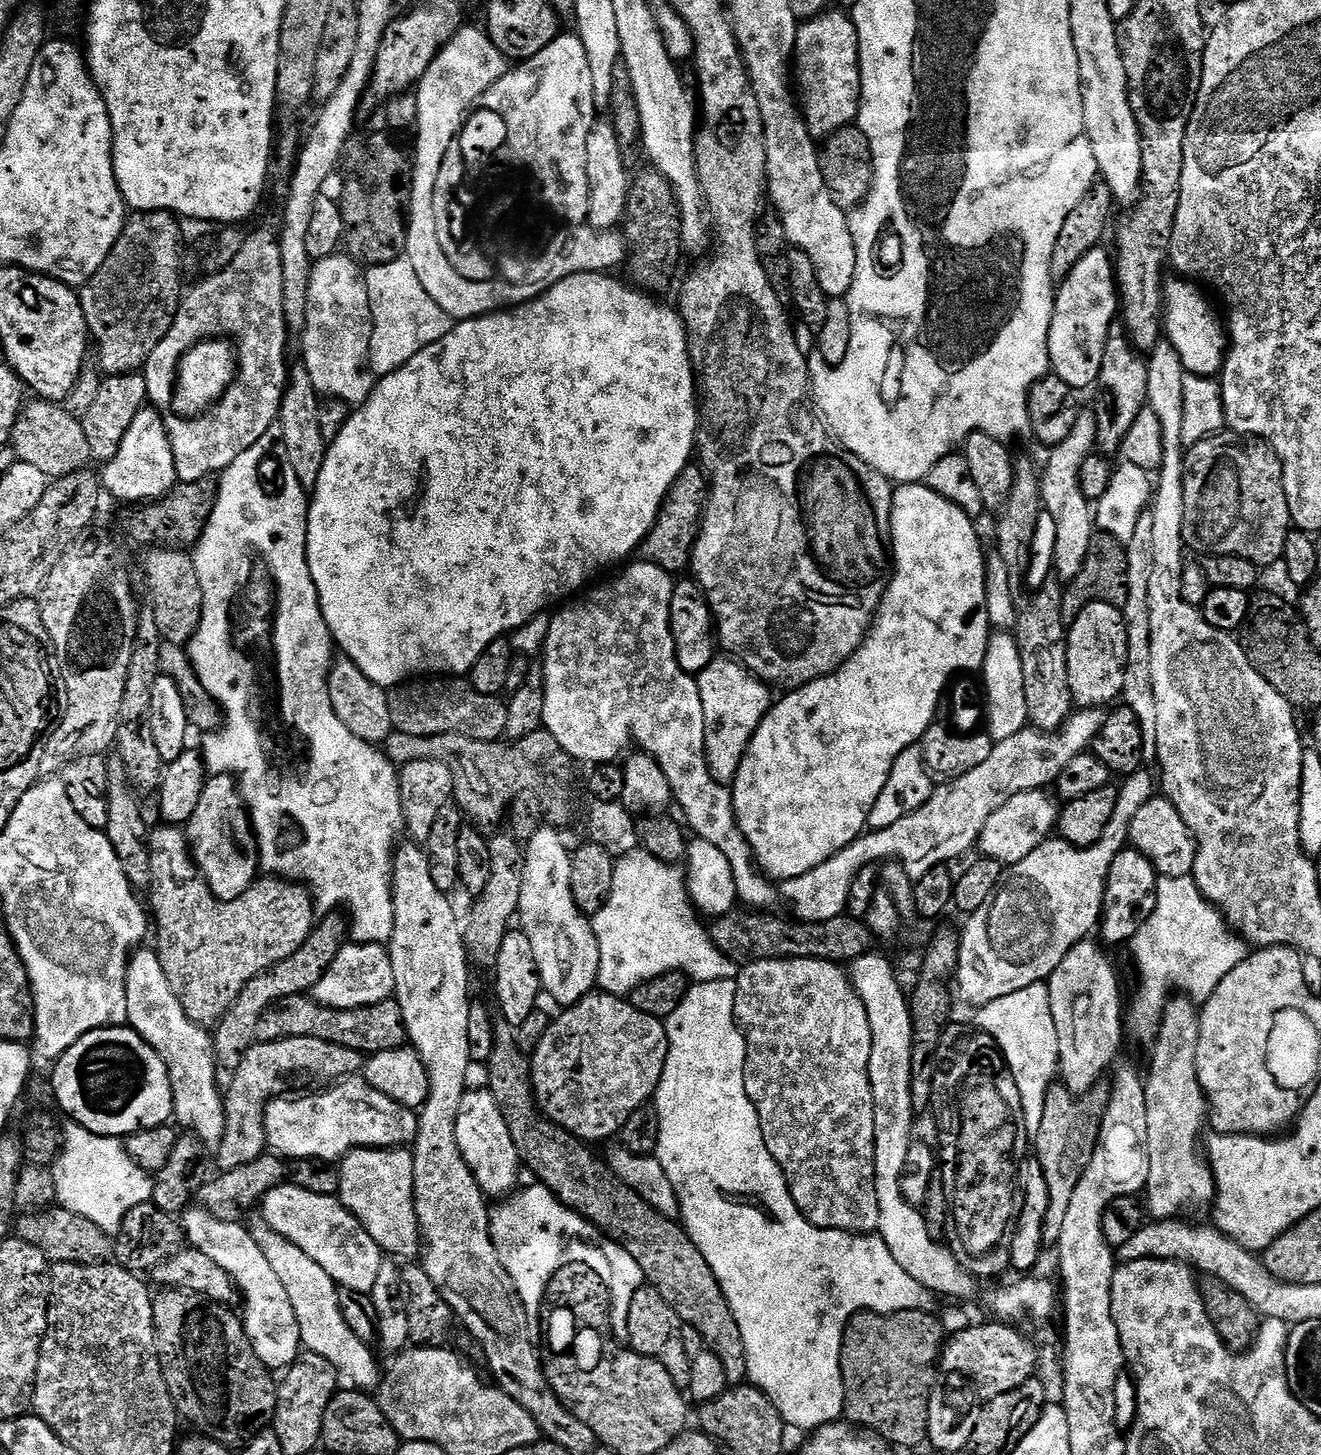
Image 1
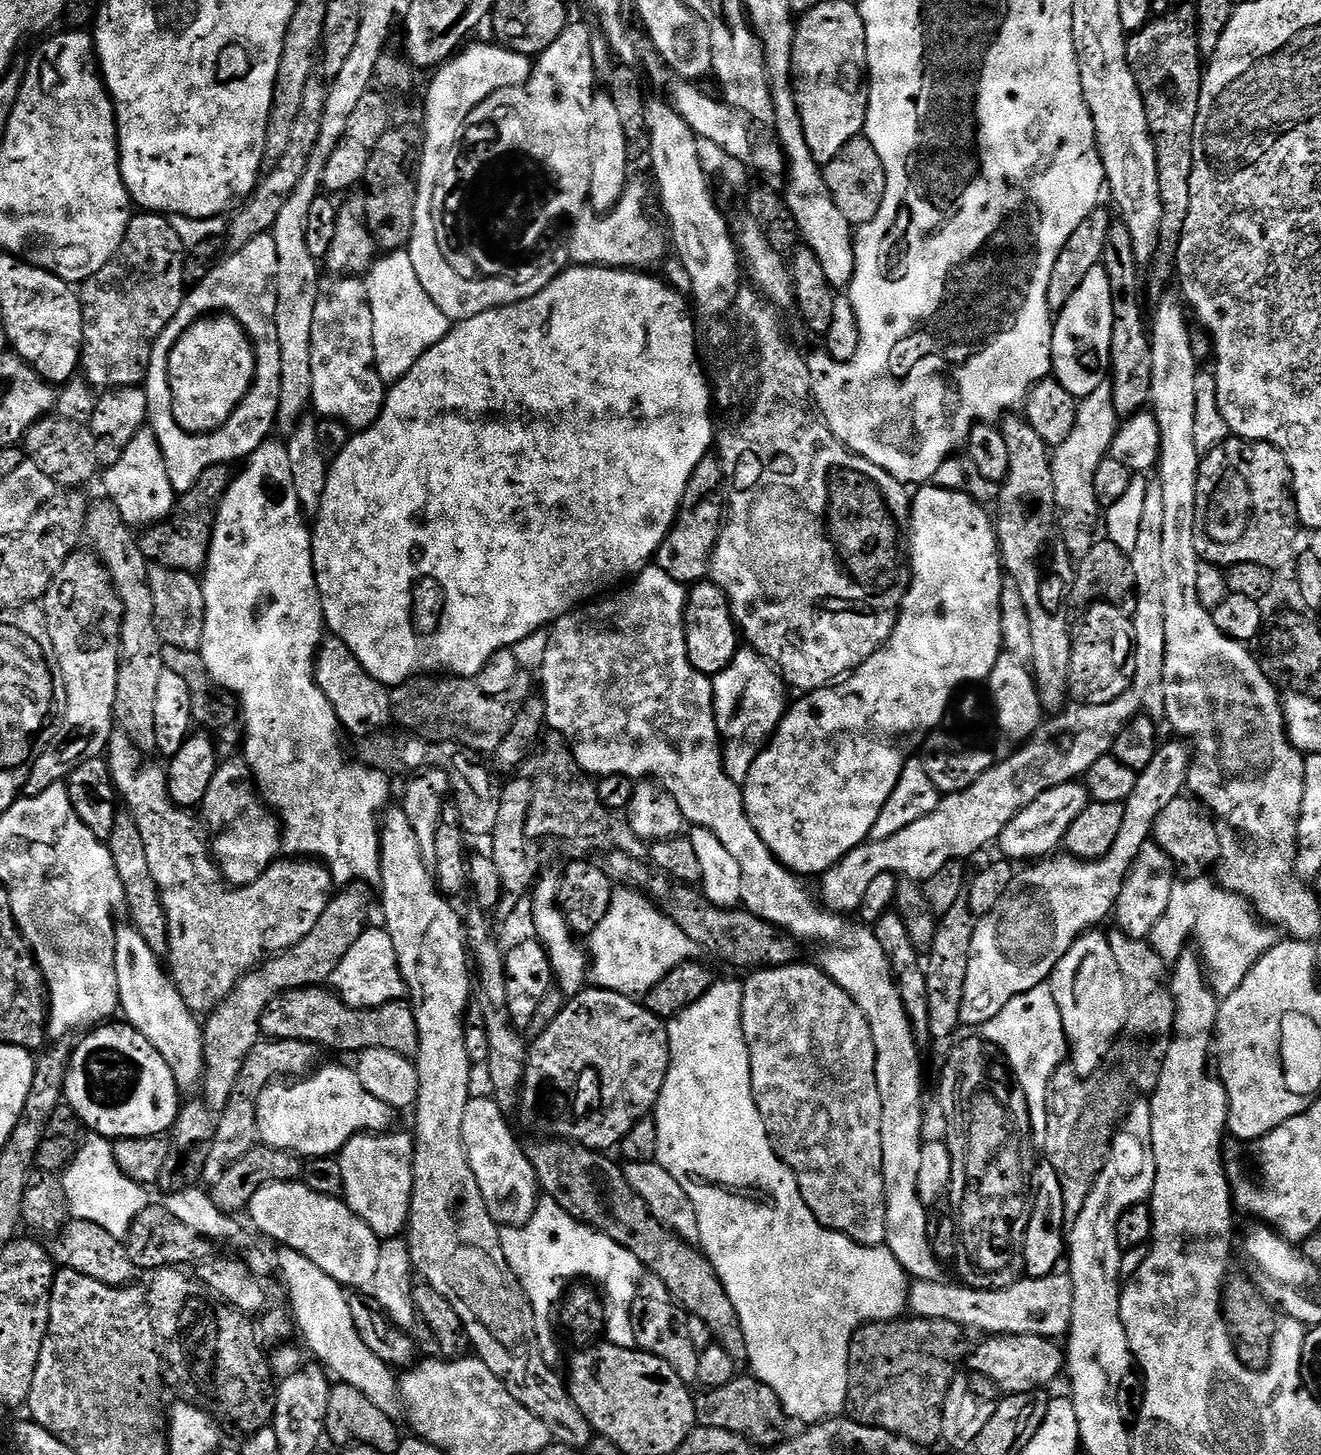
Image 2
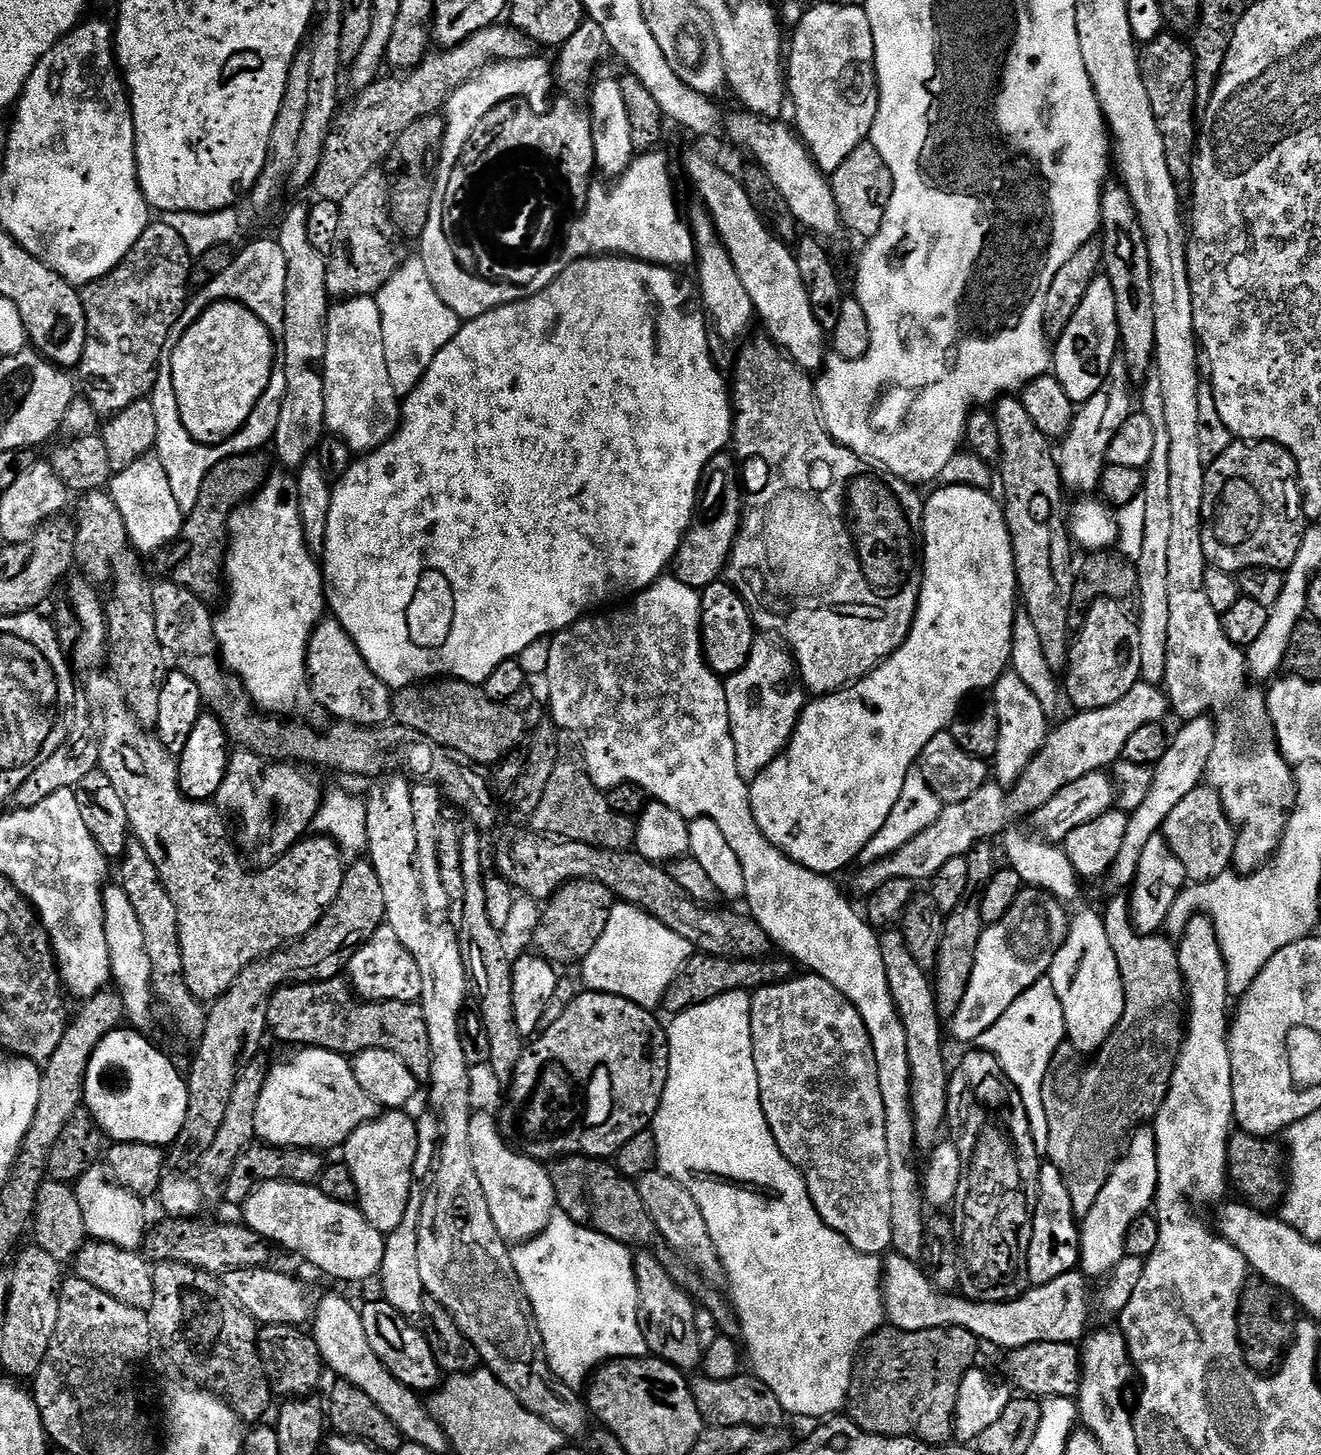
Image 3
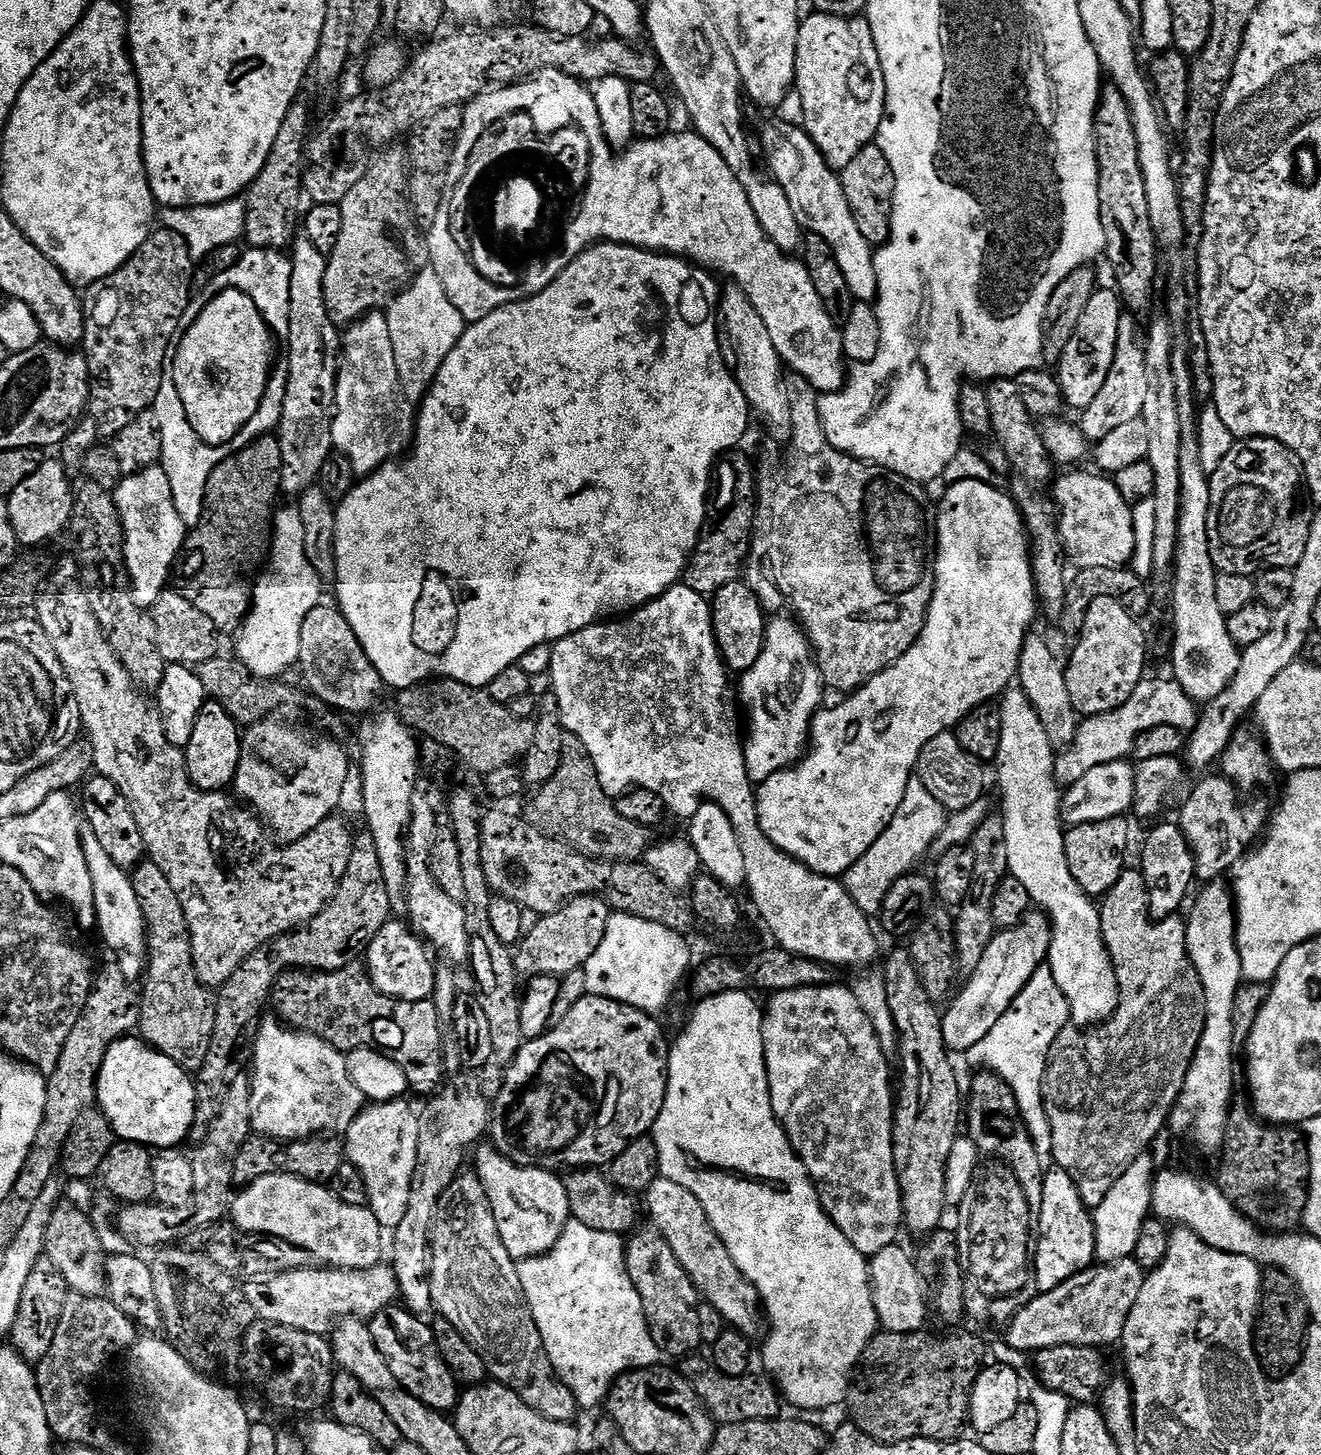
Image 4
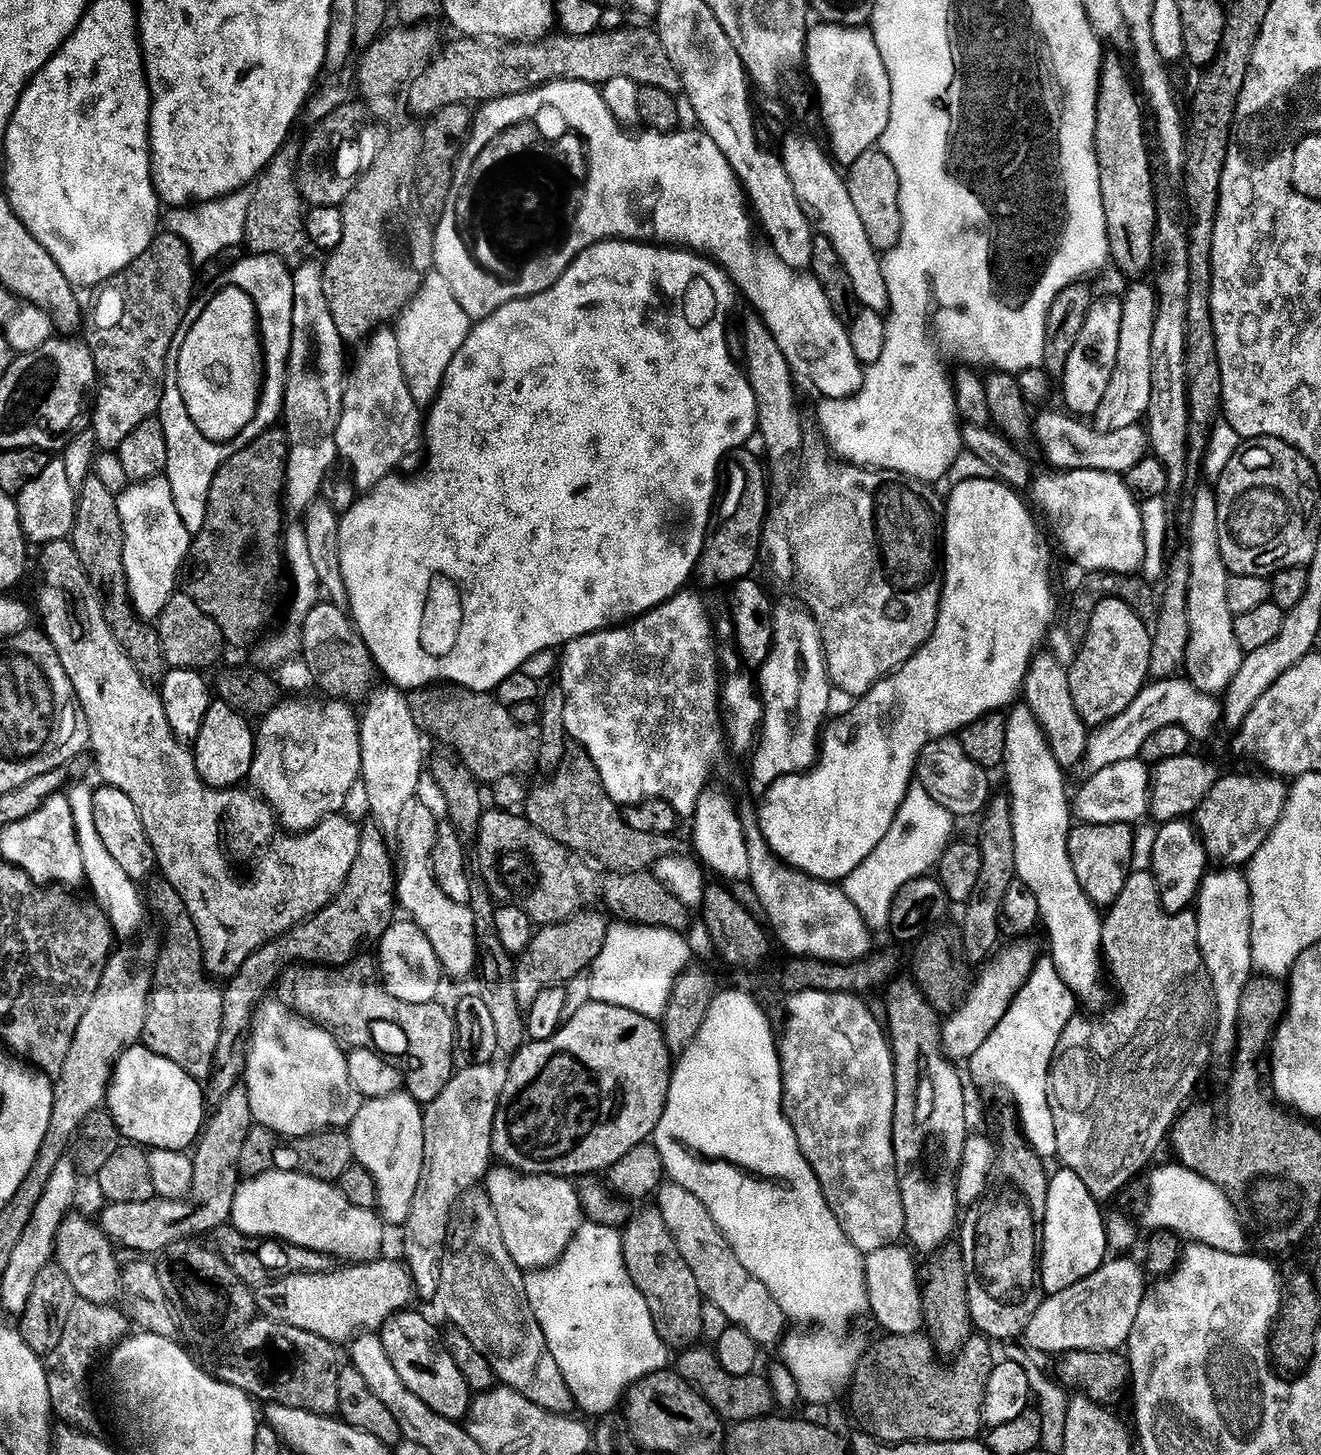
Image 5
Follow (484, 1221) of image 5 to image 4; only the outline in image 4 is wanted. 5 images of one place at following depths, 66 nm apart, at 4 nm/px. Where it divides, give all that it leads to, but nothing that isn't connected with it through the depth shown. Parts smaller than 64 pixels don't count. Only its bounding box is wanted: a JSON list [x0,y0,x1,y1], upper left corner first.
[432,1174,578,1423]

